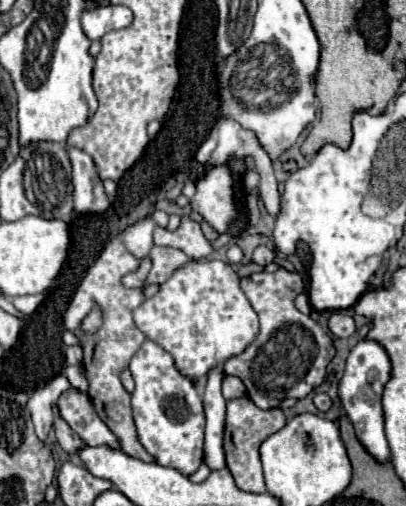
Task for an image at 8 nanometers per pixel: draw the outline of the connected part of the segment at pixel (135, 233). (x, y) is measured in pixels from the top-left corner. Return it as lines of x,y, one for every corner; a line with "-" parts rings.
146,217
146,219
130,225
130,227
124,231
124,235
122,235
126,249
128,249
136,259
140,259
140,261
142,261
144,257
148,257
150,249
154,247
154,243
152,243
154,225
156,225
156,223
154,223
150,217

